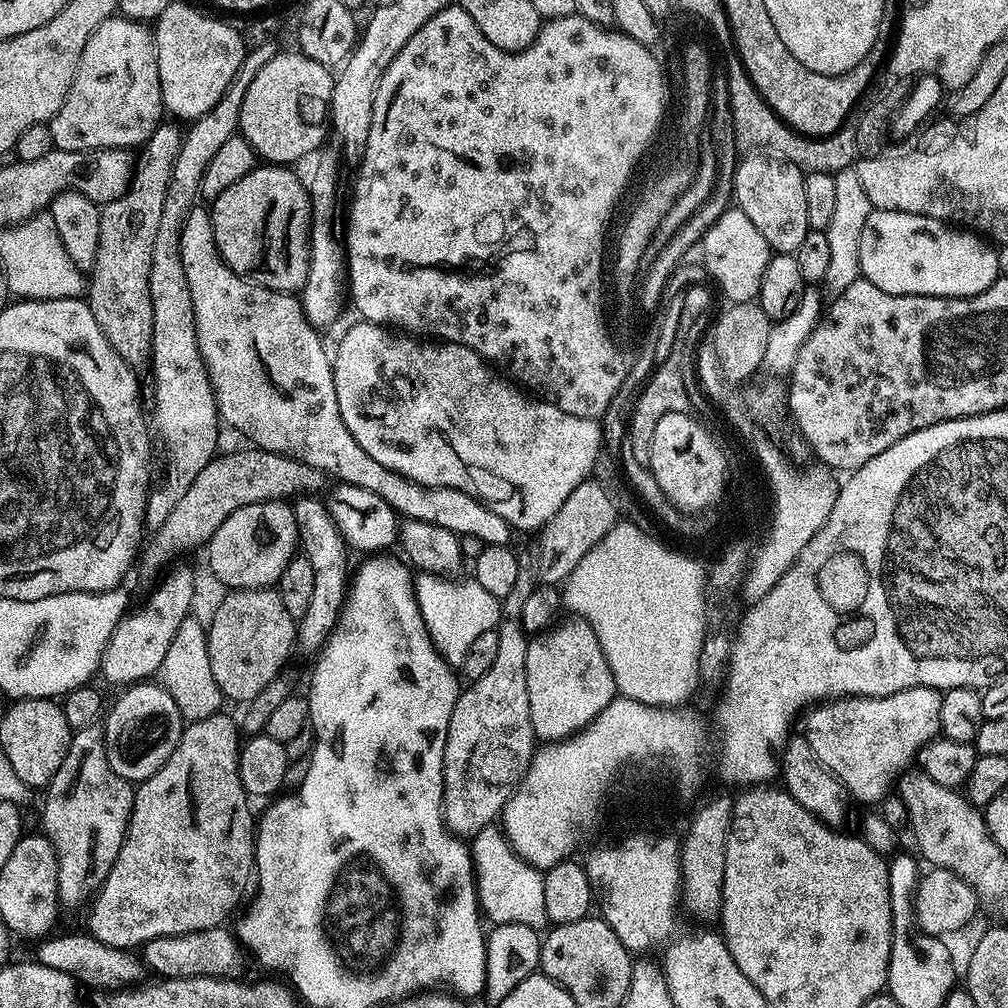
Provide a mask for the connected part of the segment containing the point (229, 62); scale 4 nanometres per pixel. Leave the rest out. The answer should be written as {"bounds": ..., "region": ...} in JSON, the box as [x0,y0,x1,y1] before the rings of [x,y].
{"bounds":[154,2,246,121],"region":[[[176,2],[168,3],[166,10],[162,10],[154,22],[154,35],[164,107],[169,113],[181,116],[176,117],[181,121],[196,120],[226,94],[226,86],[238,74],[246,51],[244,37],[230,25]]]}

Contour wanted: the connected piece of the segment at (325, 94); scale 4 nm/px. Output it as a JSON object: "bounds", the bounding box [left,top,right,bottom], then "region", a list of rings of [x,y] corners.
{"bounds":[238,50,334,166],"region":[[[284,50],[277,51],[274,58],[270,58],[270,62],[266,62],[266,66],[262,66],[262,70],[258,70],[258,74],[254,78],[254,82],[250,82],[250,90],[246,90],[246,99],[242,102],[242,114],[240,115],[240,126],[238,129],[239,135],[246,138],[246,142],[256,151],[257,157],[261,161],[267,162],[272,166],[292,166],[295,165],[295,160],[300,160],[303,156],[308,156],[320,143],[324,140],[324,132],[326,136],[326,121],[330,116],[330,105],[332,102],[332,85],[334,83],[334,76],[329,69],[325,68],[323,64],[314,62],[303,52],[293,50],[293,52],[284,52]]]}

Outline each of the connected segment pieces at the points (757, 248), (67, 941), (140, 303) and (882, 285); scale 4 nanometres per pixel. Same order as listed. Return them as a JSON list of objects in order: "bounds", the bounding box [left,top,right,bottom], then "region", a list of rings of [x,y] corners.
[{"bounds":[698,206,774,304],"region":[[[729,206],[722,218],[718,218],[718,222],[706,230],[704,239],[698,245],[698,252],[704,255],[704,268],[720,287],[725,301],[734,304],[753,302],[759,297],[762,274],[766,274],[766,266],[774,255],[766,238],[762,238],[762,234],[754,227],[754,222],[750,222],[750,218],[746,218],[746,214],[742,214],[742,210],[735,206]]]},{"bounds":[35,932,146,990],"region":[[[72,932],[69,936],[52,934],[41,939],[37,943],[40,945],[36,948],[35,963],[50,966],[50,970],[62,970],[62,974],[70,974],[73,980],[81,985],[89,984],[90,987],[96,988],[92,990],[115,990],[145,979],[146,970],[137,957],[136,960],[132,957],[135,955],[131,951],[106,946],[90,934],[81,932]]]},{"bounds":[86,122,184,366],"region":[[[161,122],[157,124],[154,134],[150,134],[148,141],[139,149],[138,155],[134,160],[132,170],[132,181],[128,184],[128,189],[114,202],[103,205],[100,210],[100,225],[98,226],[98,258],[90,273],[90,279],[86,284],[86,299],[90,310],[94,314],[94,318],[98,322],[98,326],[102,326],[102,334],[106,334],[106,338],[110,342],[110,346],[114,346],[114,350],[122,357],[126,363],[133,366],[139,366],[140,363],[147,361],[150,356],[152,347],[152,307],[150,306],[150,258],[154,258],[154,238],[158,234],[158,226],[162,219],[162,205],[166,202],[166,190],[170,186],[170,174],[174,174],[174,162],[178,162],[178,150],[182,150],[182,142],[184,141],[184,132],[181,125],[167,124]]]},{"bounds":[858,208,1002,296],"region":[[[873,208],[870,218],[866,218],[866,226],[862,226],[862,242],[858,242],[858,254],[861,277],[874,282],[878,290],[899,296],[973,296],[982,294],[982,290],[1002,276],[997,249],[977,233],[922,214],[885,208]]]}]

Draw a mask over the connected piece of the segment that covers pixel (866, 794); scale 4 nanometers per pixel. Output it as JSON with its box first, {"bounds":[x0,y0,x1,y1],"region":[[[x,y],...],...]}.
{"bounds":[802,686,942,806],"region":[[[914,686],[898,690],[889,696],[845,696],[817,703],[803,713],[802,735],[810,742],[810,750],[826,771],[831,772],[853,801],[861,800],[864,806],[876,806],[885,796],[888,788],[897,783],[901,772],[915,761],[922,746],[941,735],[940,715],[942,714],[942,692],[939,688]]]}

